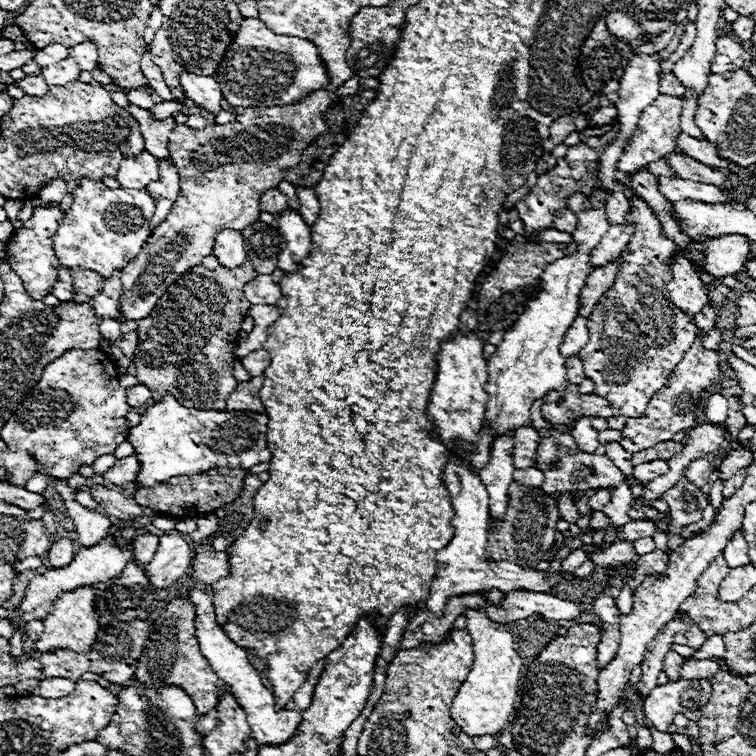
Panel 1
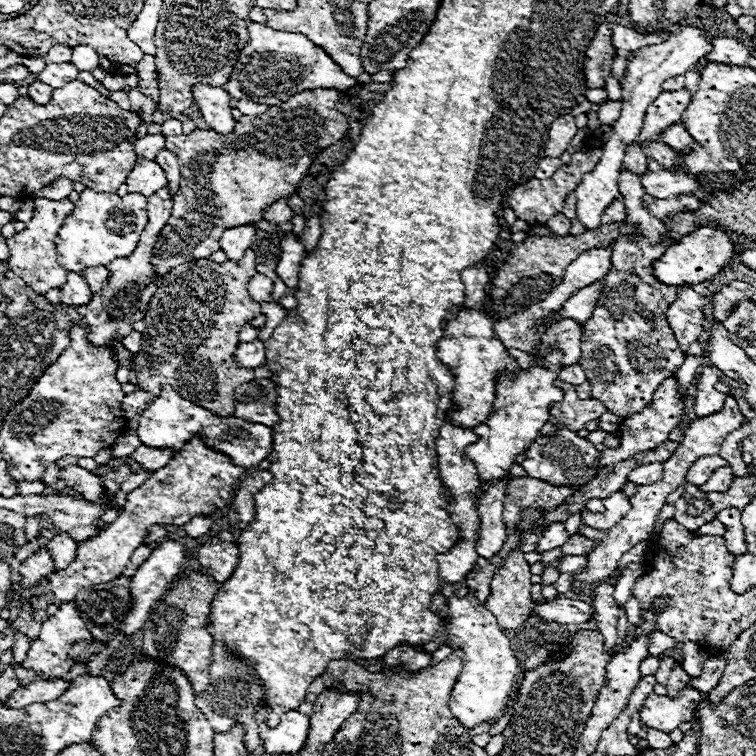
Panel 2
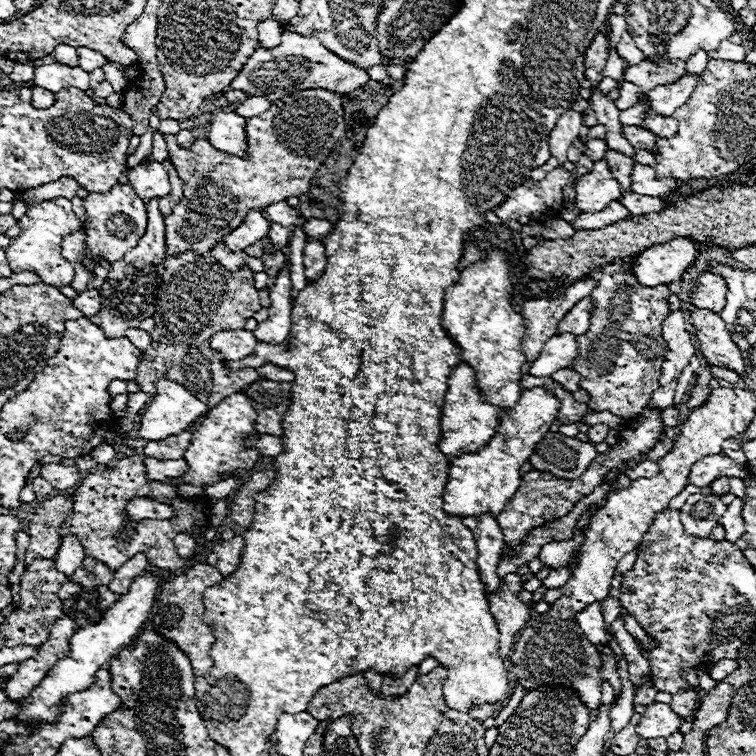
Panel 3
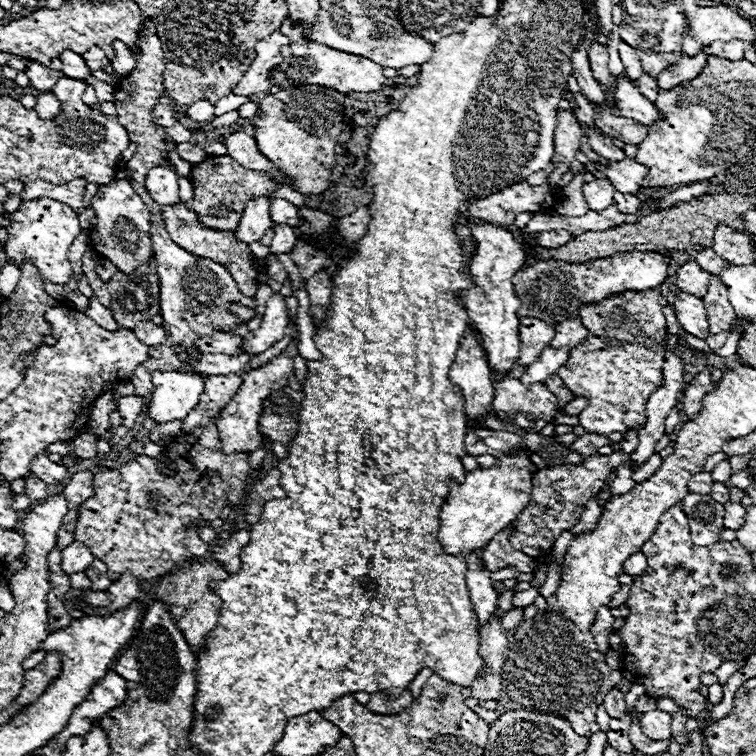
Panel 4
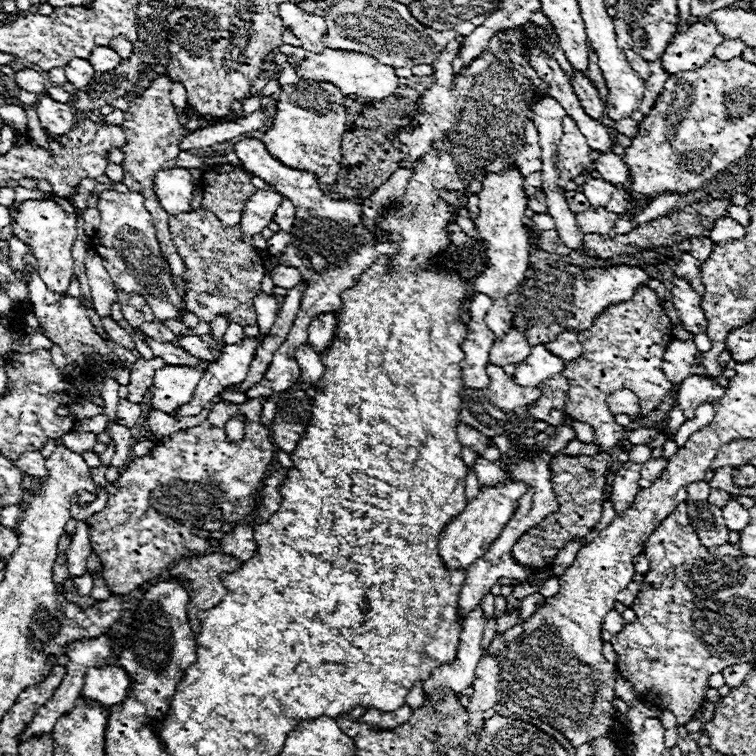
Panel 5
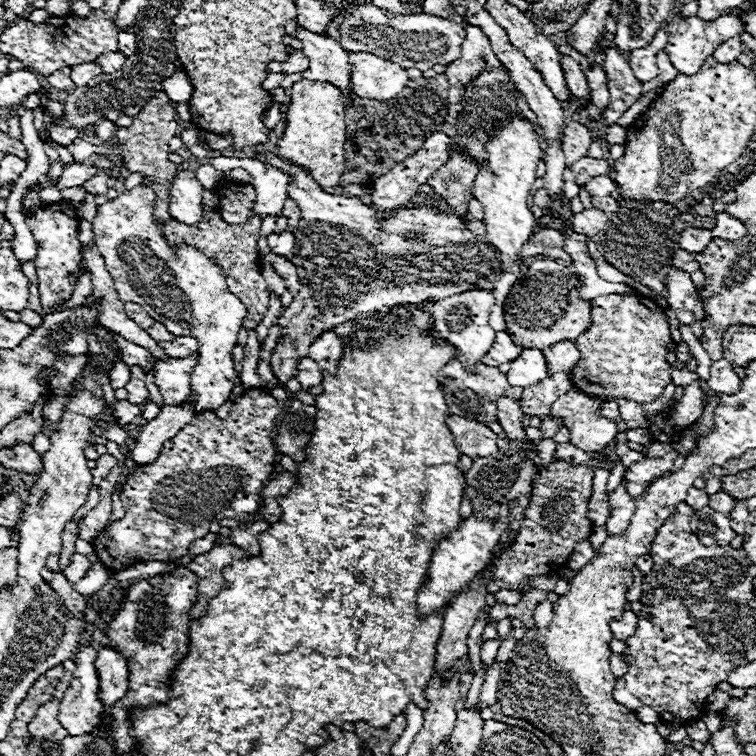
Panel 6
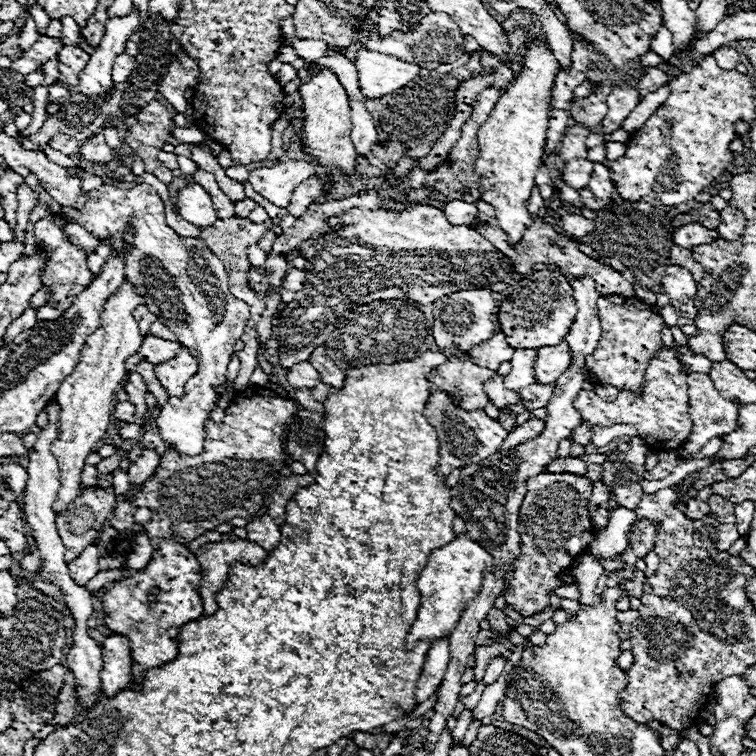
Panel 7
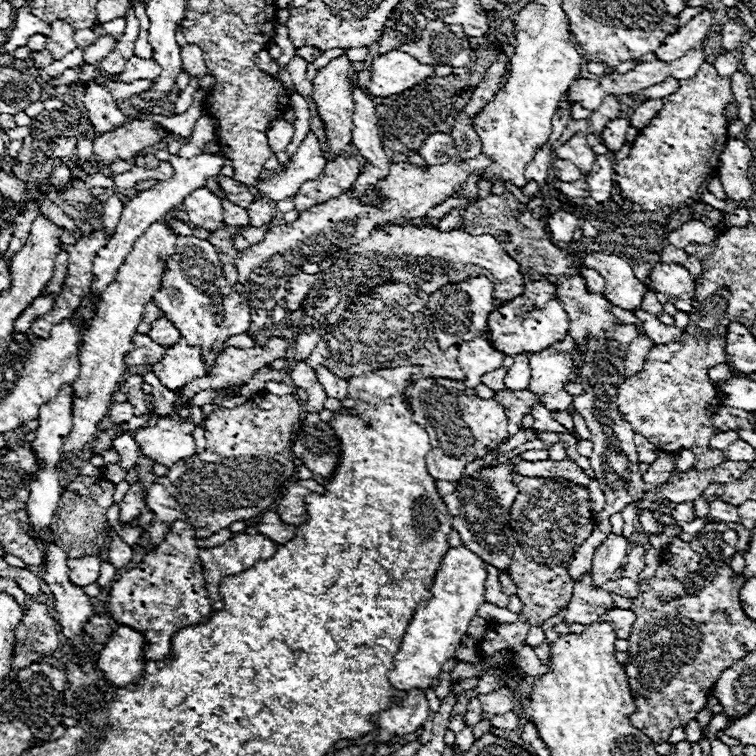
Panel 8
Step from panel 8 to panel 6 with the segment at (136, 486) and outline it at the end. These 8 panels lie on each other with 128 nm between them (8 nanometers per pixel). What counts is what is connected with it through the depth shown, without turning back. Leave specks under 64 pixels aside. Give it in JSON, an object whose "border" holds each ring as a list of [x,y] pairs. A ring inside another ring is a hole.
{"border":[[[184,404],[184,406],[164,406],[154,420],[150,420],[150,422],[146,422],[142,426],[138,442],[130,450],[130,458],[136,464],[152,462],[158,456],[160,446],[168,438],[176,436],[176,432],[182,430],[194,416],[196,414],[192,412],[190,404]]]}

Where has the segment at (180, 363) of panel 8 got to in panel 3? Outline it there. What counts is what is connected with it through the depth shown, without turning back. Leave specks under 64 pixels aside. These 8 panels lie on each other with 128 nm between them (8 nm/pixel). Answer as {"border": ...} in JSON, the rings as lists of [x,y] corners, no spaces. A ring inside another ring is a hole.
{"border":[[[158,380],[156,394],[140,418],[140,438],[162,440],[184,432],[206,414],[206,404],[172,380]]]}

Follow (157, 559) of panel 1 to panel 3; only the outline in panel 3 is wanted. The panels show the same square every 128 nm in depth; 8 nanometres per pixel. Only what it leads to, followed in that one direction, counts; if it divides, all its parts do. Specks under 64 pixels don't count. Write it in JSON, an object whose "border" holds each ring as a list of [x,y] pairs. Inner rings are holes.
{"border":[[[144,572],[142,576],[136,576],[136,580],[130,584],[128,592],[106,612],[104,620],[100,620],[98,624],[80,626],[80,630],[72,634],[68,658],[60,660],[56,664],[56,668],[52,668],[48,672],[48,676],[42,680],[42,684],[36,690],[32,690],[32,694],[28,698],[24,698],[24,706],[18,714],[18,718],[20,720],[40,718],[42,722],[56,720],[58,702],[72,692],[80,692],[80,690],[88,688],[94,682],[96,670],[100,670],[100,666],[104,666],[108,660],[112,660],[118,654],[118,650],[122,650],[122,646],[128,646],[136,638],[136,634],[142,630],[144,622],[150,616],[152,604],[156,600],[158,582],[160,582],[160,578],[154,576],[152,572]]]}

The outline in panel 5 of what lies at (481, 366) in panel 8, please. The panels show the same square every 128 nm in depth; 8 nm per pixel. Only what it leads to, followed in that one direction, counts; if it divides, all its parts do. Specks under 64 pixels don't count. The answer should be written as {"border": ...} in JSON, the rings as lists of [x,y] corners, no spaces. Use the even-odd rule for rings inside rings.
{"border":[[[512,328],[502,340],[496,340],[490,352],[490,362],[492,364],[522,364],[528,356],[528,352],[532,352],[532,346],[528,344],[524,332],[520,332],[518,328]]]}

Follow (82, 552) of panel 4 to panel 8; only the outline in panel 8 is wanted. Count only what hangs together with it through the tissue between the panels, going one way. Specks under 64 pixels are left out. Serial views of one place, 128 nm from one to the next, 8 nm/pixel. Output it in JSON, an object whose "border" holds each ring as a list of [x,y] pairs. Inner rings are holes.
{"border":[[[84,556],[84,558],[68,558],[68,576],[76,586],[88,586],[96,582],[100,574],[100,556]]]}

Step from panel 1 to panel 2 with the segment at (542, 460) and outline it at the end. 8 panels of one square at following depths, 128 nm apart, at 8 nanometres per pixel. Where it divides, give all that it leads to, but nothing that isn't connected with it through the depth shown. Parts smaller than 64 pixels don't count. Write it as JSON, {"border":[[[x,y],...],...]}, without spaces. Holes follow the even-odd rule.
{"border":[[[560,428],[560,430],[548,432],[546,436],[538,438],[532,444],[532,448],[526,452],[524,470],[528,476],[538,478],[538,480],[546,480],[548,484],[584,486],[590,480],[594,480],[596,474],[600,472],[600,468],[596,468],[598,456],[600,456],[600,452],[594,448],[592,442],[576,436],[576,432],[570,432],[568,428]]]}

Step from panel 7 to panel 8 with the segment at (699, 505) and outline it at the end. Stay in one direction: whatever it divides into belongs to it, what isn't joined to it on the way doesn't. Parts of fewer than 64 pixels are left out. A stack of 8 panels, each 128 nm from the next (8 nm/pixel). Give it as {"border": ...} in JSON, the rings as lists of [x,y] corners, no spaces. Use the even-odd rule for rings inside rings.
{"border":[[[676,504],[676,508],[670,514],[678,522],[692,522],[696,518],[694,514],[694,504]]]}

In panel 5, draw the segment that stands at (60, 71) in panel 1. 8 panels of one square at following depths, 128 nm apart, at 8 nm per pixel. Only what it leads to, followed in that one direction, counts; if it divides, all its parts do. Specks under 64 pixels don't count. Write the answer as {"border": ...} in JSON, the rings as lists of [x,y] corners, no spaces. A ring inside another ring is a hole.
{"border":[[[24,68],[18,70],[16,74],[16,84],[28,92],[36,92],[36,94],[44,94],[44,76],[32,68]]]}

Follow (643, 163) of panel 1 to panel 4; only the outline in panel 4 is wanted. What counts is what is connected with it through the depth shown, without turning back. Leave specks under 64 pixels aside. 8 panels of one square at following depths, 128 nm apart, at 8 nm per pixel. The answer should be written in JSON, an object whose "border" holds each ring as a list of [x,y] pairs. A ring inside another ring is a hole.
{"border":[[[700,52],[698,56],[690,58],[690,56],[682,56],[674,66],[670,66],[668,70],[664,70],[660,76],[658,76],[658,88],[660,90],[668,90],[668,88],[676,88],[688,80],[694,80],[704,64],[706,64],[706,58],[708,54],[706,52]]]}

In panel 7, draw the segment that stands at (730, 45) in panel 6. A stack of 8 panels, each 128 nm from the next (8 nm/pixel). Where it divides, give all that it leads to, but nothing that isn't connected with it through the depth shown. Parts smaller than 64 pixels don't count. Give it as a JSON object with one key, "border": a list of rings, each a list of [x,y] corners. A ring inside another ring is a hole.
{"border":[[[722,46],[722,48],[718,48],[712,56],[716,58],[718,66],[724,68],[724,70],[734,70],[736,64],[740,62],[740,54],[738,54],[734,48],[730,48],[730,46]]]}

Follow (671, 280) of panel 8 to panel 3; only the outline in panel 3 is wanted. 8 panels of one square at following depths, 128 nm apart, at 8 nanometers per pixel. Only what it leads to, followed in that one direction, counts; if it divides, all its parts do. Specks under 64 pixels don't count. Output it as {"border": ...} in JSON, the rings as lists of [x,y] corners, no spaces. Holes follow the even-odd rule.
{"border":[[[690,306],[690,324],[696,328],[696,338],[700,344],[700,352],[712,366],[724,366],[734,370],[738,376],[746,376],[746,360],[742,350],[732,342],[732,334],[728,332],[724,320],[708,310]]]}

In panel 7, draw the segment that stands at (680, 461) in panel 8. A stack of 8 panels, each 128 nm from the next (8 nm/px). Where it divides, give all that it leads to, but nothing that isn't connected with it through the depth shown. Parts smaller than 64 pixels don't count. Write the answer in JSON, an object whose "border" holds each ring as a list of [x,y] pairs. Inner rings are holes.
{"border":[[[688,374],[688,392],[694,426],[692,436],[682,444],[682,448],[686,452],[698,452],[714,436],[728,434],[736,428],[738,410],[736,404],[720,396],[708,374]]]}

